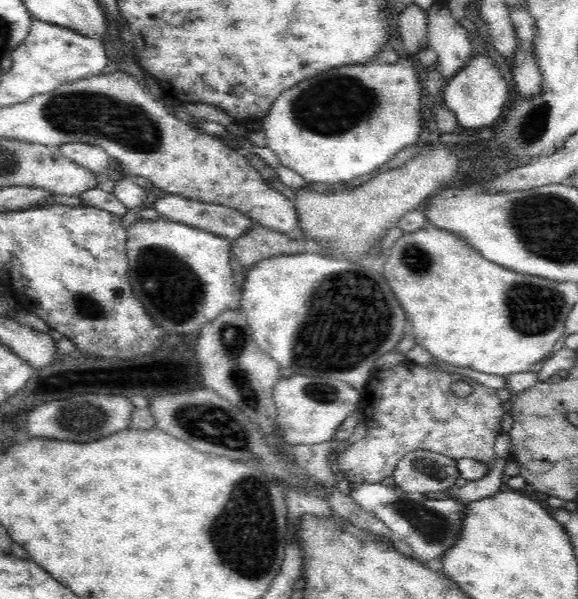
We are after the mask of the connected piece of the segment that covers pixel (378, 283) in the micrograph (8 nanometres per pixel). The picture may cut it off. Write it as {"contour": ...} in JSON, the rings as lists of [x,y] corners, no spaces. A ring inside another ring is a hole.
{"contour":[[[306,252],[280,254],[276,255],[276,257],[262,259],[262,261],[258,261],[255,265],[252,265],[252,269],[248,269],[247,278],[243,283],[243,290],[237,294],[237,300],[240,309],[244,310],[244,313],[248,316],[248,325],[249,328],[252,329],[254,341],[256,341],[260,349],[264,350],[280,367],[292,367],[292,365],[294,365],[296,374],[340,380],[349,383],[361,394],[364,394],[368,380],[375,372],[373,367],[374,363],[376,363],[376,359],[380,359],[380,356],[384,355],[384,353],[394,350],[394,347],[400,343],[400,339],[405,336],[404,327],[406,327],[406,323],[408,323],[404,308],[400,305],[396,294],[390,289],[390,284],[388,284],[388,280],[386,280],[379,267],[371,266],[365,262],[352,262],[352,260],[340,259],[330,255],[308,254]]]}

